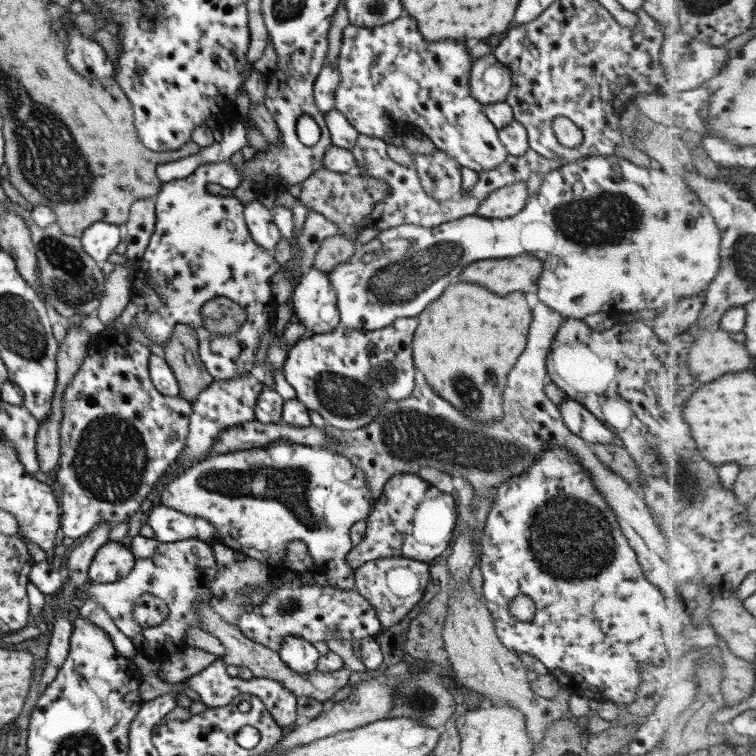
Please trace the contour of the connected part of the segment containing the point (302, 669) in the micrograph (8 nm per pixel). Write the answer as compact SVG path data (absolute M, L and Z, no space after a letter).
M286 636L276 651L283 664L299 675L315 671L317 659L320 657L310 642L298 636Z

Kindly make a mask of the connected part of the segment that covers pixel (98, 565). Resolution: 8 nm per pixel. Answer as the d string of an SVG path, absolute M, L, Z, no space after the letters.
M108 541L93 555L88 566L88 580L93 583L110 583L122 579L132 570L134 556L120 542Z

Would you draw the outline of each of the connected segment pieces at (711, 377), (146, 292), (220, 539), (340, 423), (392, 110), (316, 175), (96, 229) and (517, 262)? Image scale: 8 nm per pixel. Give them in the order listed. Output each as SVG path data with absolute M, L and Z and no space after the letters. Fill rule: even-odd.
M713 330L713 332L694 331L689 339L696 344L695 347L689 348L689 365L694 373L700 375L702 384L713 382L717 377L724 374L747 371L751 368L752 356L744 344L738 344L731 338L731 333L722 330Z
M230 161L205 163L197 166L191 174L177 180L162 183L157 195L153 198L155 224L154 232L149 238L143 255L135 262L135 280L131 282L129 302L114 320L117 334L124 334L125 329L137 327L145 333L151 341L151 353L160 352L163 344L167 343L169 335L173 333L173 326L177 322L187 324L195 329L197 337L197 354L206 371L215 381L232 380L237 376L247 374L253 368L255 350L259 346L259 338L267 329L272 310L265 310L265 304L271 300L269 282L271 277L281 268L264 248L251 240L248 229L244 224L243 206L231 194L239 186L241 177L230 165ZM207 184L217 184L225 190L225 194L209 194L206 192ZM224 296L238 304L245 312L246 319L237 333L233 335L211 335L203 327L200 308L212 298Z
M274 440L260 447L219 453L193 463L183 474L171 479L158 495L159 505L167 505L181 514L203 518L212 524L214 543L227 546L231 552L242 552L270 569L284 570L286 546L290 540L298 540L305 543L312 558L312 571L326 576L327 585L343 590L354 588L354 569L346 563L352 547L349 531L356 520L366 520L373 501L363 471L345 456L321 447Z
M416 317L395 319L387 327L369 332L351 330L339 325L327 334L305 335L288 350L282 374L295 392L295 398L321 415L326 424L339 430L355 430L377 416L378 408L389 399L404 399L414 387L411 340L417 327Z
M403 12L397 20L373 28L359 28L347 25L342 30L340 38L340 49L336 69L338 70L339 80L334 92L334 109L338 110L345 117L345 120L358 132L365 136L371 136L382 139L387 132L387 128L394 128L395 133L399 136L401 132L417 133L419 136L427 136L434 144L435 149L442 150L447 156L450 156L458 165L470 168L476 173L495 168L501 164L508 155L501 141L498 139L497 129L487 120L484 113L483 105L477 102L469 92L468 74L474 59L467 53L467 45L471 42L455 42L455 40L436 40L426 41L418 31L416 20Z
M323 166L306 176L300 182L300 187L298 202L308 210L323 215L326 220L335 224L339 235L354 243L372 216L375 204L389 192L387 184L378 178L360 177L353 172L333 172Z
M101 221L91 224L78 238L81 248L95 263L106 261L123 236L119 227Z
M519 255L473 262L457 278L458 281L484 286L497 296L505 296L510 292L536 292L540 277L539 260Z

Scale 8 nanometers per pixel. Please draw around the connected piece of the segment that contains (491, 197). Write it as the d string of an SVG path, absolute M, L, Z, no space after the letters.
M525 182L509 183L485 197L477 206L475 214L487 219L510 218L523 209L527 200Z

